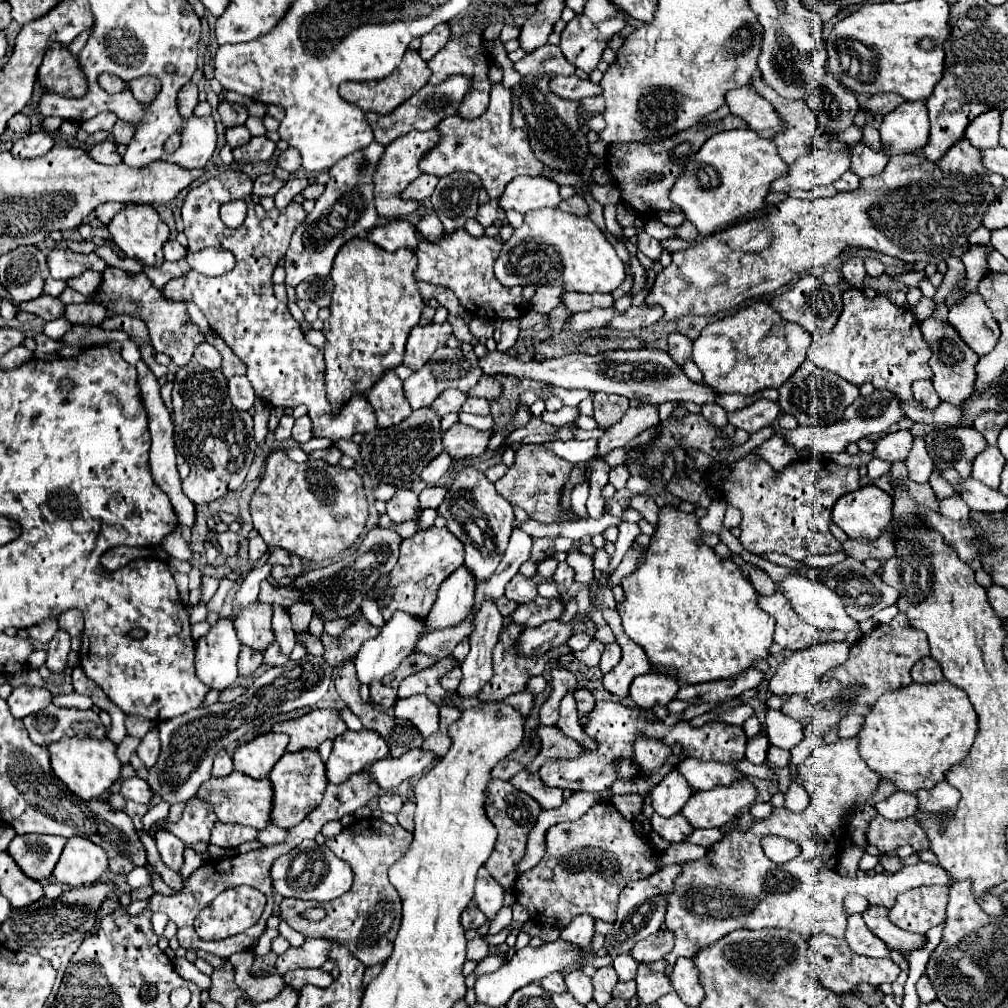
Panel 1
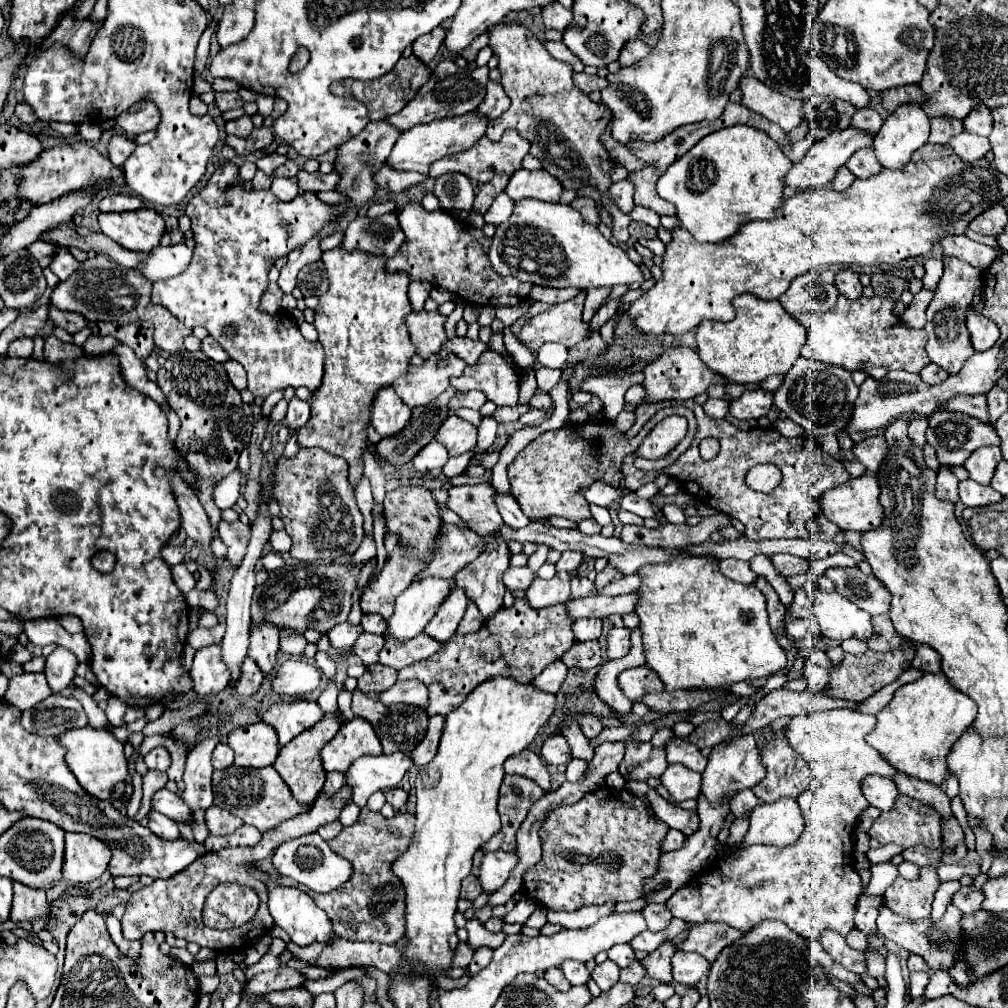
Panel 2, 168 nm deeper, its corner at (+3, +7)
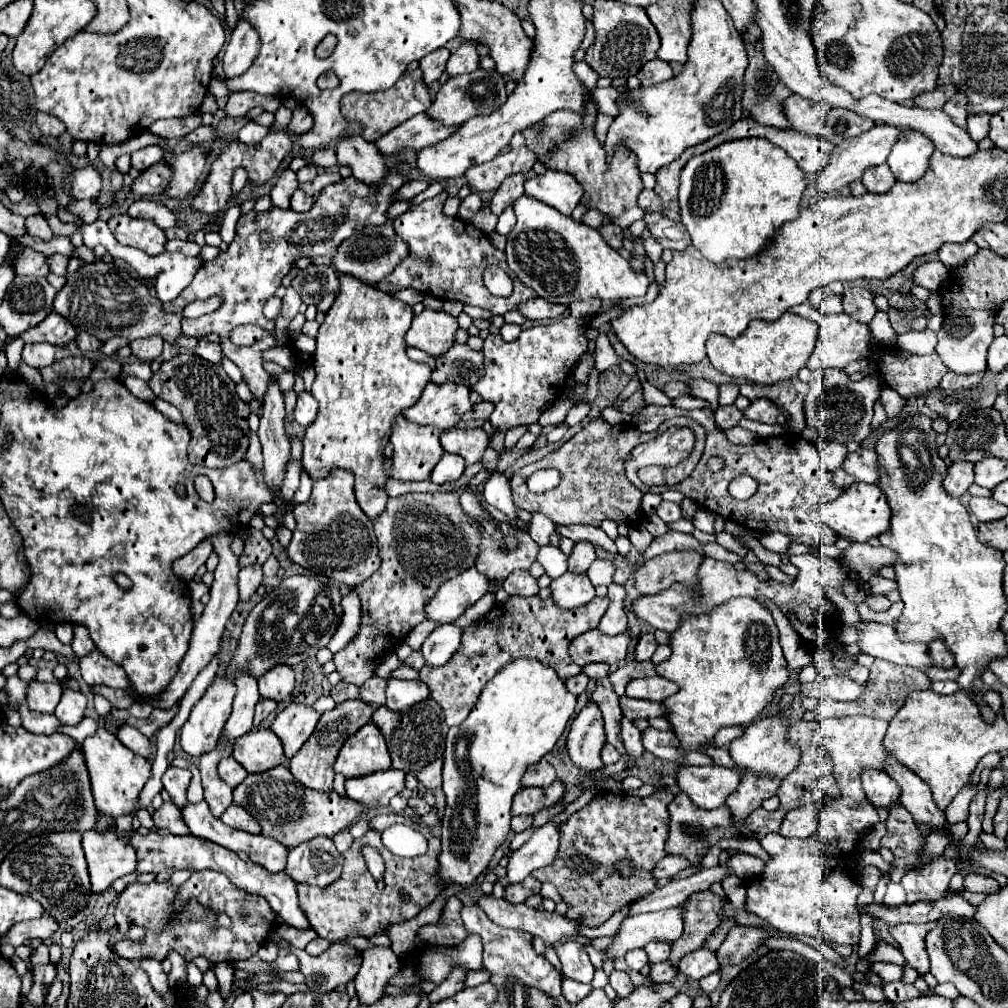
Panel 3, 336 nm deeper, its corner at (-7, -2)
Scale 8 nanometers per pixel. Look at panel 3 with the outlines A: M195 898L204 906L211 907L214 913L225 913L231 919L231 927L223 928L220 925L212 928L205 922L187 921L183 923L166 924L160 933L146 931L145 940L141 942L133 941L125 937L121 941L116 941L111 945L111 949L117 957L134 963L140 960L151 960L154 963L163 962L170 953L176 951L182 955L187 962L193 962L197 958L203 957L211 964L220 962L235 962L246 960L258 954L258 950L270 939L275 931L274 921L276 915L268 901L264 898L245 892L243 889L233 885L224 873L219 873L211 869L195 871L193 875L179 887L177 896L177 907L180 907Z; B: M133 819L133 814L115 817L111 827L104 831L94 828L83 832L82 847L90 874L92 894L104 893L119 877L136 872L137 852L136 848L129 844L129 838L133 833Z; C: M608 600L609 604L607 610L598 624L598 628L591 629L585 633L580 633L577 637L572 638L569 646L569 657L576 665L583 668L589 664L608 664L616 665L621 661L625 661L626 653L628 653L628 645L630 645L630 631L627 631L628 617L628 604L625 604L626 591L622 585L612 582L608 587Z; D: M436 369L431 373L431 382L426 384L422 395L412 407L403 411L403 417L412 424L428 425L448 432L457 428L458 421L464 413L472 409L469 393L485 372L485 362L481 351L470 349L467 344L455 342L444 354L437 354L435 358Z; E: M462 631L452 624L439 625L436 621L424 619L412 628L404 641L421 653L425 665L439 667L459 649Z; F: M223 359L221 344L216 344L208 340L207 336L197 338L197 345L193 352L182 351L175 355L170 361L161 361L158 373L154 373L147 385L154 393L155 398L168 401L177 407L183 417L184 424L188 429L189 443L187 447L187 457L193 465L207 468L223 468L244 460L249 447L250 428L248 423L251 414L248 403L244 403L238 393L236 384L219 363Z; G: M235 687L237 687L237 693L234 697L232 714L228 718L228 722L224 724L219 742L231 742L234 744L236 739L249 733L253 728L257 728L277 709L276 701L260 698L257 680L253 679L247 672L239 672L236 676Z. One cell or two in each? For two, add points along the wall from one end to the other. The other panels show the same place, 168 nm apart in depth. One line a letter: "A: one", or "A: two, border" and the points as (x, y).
A: one
B: one
C: two, border (597, 629), (609, 635), (625, 630)
D: two, border (431, 383), (465, 384), (470, 388)
E: two, border (440, 625), (425, 637), (419, 650)
F: two, border (194, 350), (201, 358), (218, 364)
G: two, border (259, 697), (254, 707), (253, 727)

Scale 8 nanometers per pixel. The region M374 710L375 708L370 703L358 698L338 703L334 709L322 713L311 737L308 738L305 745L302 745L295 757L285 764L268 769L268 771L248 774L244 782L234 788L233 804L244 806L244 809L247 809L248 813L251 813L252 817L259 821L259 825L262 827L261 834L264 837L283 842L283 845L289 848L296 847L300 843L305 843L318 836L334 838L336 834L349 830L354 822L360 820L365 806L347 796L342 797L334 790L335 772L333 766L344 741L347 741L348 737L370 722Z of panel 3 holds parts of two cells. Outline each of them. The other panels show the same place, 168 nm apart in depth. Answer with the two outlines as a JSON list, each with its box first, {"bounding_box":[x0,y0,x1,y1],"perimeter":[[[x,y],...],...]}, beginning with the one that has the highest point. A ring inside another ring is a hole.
[{"bounding_box":[286,698,375,790],"perimeter":[[[358,698],[338,703],[334,709],[322,713],[319,723],[316,724],[314,732],[306,744],[302,745],[295,757],[286,763],[294,778],[300,780],[300,783],[309,789],[331,790],[335,777],[333,766],[342,744],[347,741],[348,737],[360,730],[363,725],[370,722],[374,710],[375,708],[370,703]]]},{"bounding_box":[233,763,365,848],"perimeter":[[[286,763],[265,772],[248,774],[244,782],[234,788],[233,804],[244,806],[259,821],[264,837],[283,842],[289,848],[318,836],[334,838],[359,821],[365,808],[359,801],[342,797],[334,788],[325,791],[309,789],[294,778]]]}]

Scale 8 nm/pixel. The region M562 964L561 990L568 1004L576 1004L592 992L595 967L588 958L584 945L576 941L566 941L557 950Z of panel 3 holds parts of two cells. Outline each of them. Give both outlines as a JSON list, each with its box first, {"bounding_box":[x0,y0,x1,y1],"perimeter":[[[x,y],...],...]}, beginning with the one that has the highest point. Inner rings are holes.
[{"bounding_box":[557,941,595,984],"perimeter":[[[566,941],[564,945],[558,947],[557,954],[560,957],[561,973],[564,978],[591,984],[595,975],[595,967],[590,962],[584,945],[576,941]]]},{"bounding_box":[561,978,592,1004],"perimeter":[[[561,978],[561,990],[568,1004],[576,1004],[592,992],[592,984],[580,983],[574,979]]]}]

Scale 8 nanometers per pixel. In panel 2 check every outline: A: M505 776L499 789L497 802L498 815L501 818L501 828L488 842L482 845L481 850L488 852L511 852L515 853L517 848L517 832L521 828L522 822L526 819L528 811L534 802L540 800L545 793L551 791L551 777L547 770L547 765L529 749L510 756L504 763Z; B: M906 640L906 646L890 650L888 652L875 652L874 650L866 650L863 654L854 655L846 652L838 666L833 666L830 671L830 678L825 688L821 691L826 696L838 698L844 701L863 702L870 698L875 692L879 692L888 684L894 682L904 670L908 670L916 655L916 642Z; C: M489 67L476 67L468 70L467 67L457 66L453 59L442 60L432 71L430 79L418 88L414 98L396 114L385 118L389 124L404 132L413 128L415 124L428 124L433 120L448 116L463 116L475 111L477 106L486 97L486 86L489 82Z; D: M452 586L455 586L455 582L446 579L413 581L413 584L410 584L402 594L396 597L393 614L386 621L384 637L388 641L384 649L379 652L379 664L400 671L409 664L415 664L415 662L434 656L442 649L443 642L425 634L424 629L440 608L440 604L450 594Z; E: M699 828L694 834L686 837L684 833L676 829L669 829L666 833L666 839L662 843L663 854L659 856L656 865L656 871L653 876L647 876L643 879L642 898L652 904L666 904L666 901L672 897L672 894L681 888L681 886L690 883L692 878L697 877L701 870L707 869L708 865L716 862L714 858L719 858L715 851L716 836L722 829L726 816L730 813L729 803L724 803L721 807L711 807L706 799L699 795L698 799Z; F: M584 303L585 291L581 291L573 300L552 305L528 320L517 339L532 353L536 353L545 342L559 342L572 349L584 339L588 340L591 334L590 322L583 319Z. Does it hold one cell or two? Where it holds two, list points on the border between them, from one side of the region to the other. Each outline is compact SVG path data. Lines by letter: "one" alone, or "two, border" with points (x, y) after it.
A: two, border (505, 773), (515, 773), (531, 779), (544, 793)
B: one
C: one
D: two, border (423, 632), (404, 642), (388, 641)
E: two, border (687, 837), (680, 847), (663, 853)
F: one

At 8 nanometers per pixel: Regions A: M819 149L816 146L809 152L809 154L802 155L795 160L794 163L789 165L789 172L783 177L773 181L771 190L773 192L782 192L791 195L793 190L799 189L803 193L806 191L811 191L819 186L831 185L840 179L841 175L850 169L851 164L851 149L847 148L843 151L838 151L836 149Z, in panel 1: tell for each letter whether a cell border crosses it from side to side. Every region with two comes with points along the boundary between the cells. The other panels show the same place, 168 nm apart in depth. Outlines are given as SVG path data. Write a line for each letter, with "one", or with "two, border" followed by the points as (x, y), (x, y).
A: one

